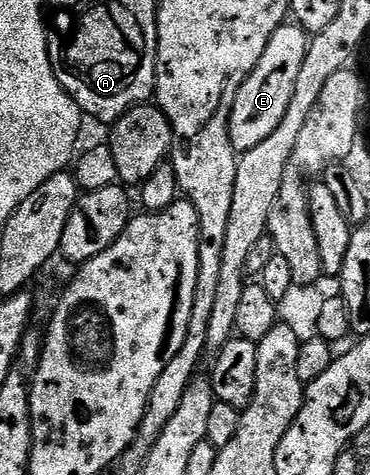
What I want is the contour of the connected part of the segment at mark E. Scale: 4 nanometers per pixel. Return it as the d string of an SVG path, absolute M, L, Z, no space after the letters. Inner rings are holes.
M299 25L279 27L270 37L266 45L266 53L258 61L258 65L246 77L242 89L238 89L238 97L234 101L234 109L230 113L230 137L232 147L238 153L254 149L261 141L266 141L274 129L286 117L286 109L290 109L290 101L294 97L294 85L298 81L298 73L302 73L302 63L306 61L309 32Z

